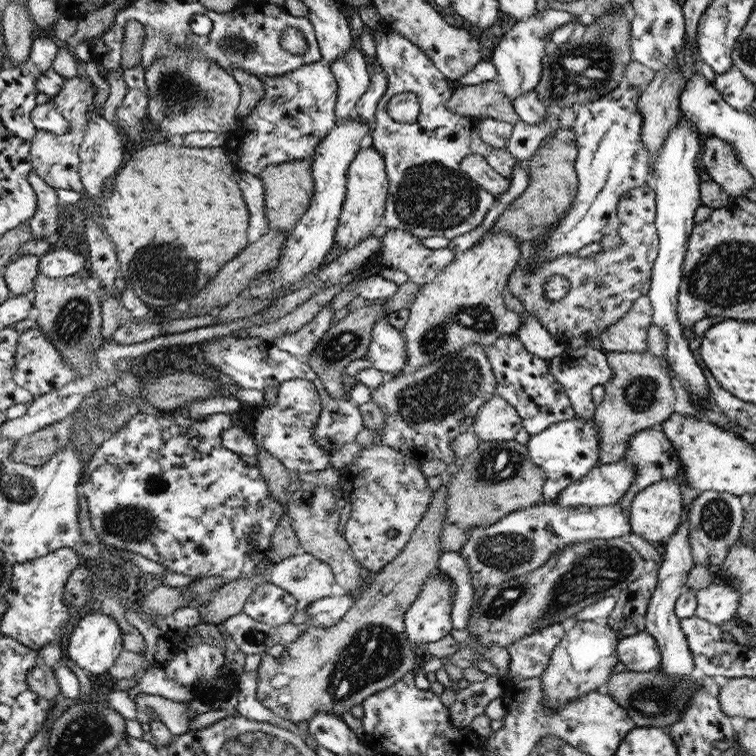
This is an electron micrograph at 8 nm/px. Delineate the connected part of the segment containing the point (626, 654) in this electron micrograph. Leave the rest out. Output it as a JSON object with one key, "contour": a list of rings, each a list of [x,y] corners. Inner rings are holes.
{"contour":[[[646,631],[634,636],[624,637],[618,641],[616,654],[619,662],[634,672],[648,672],[661,663],[661,650]]]}

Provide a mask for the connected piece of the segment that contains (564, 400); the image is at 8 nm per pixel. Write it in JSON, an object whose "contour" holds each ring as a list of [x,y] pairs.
{"contour":[[[515,333],[503,334],[486,348],[486,353],[496,377],[495,394],[517,410],[521,426],[528,434],[538,434],[557,422],[567,421],[575,416],[568,395],[550,372],[549,362],[530,354]]]}

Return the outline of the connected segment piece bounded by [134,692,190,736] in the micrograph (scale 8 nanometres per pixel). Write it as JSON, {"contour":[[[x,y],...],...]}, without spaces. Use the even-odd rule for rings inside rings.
{"contour":[[[144,692],[138,693],[134,700],[137,720],[140,724],[150,720],[146,710],[152,707],[173,736],[181,736],[190,732],[190,724],[186,715],[188,707],[184,704],[168,700],[163,696],[156,696],[156,694],[144,694]]]}

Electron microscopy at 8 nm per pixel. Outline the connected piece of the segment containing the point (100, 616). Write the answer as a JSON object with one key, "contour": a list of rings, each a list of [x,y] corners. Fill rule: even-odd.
{"contour":[[[93,607],[89,612],[80,616],[75,621],[72,630],[71,640],[68,642],[68,659],[73,660],[80,668],[87,670],[90,675],[102,674],[109,670],[122,652],[122,630],[118,628],[116,621],[110,616],[104,614],[97,608]]]}

